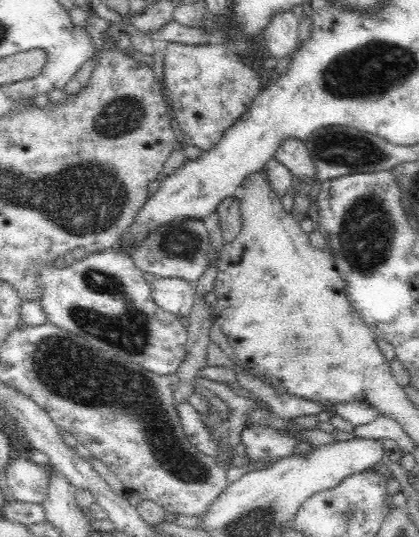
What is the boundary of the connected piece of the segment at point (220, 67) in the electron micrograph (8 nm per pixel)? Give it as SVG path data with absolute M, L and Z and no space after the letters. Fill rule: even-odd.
M167 42L163 53L164 82L185 143L208 152L262 92L261 78L244 63L235 48L223 42L209 45Z

